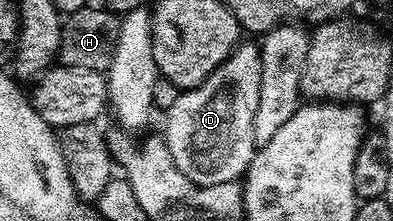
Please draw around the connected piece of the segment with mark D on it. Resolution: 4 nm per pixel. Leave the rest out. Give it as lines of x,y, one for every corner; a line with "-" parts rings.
241,42
228,55
226,61
222,61
222,65
218,65
218,69
214,69
214,73
210,73
210,77
206,77
206,81
202,81
196,87
190,87
179,92
180,95
168,107
168,116
164,119
164,131
162,130
162,138
168,147
170,157
174,161
174,165
179,171
186,176
191,183
196,183
199,187
209,187
210,185
218,185
219,183
230,183
239,180
247,171
252,156
258,150
258,144
254,141
254,117
258,109
258,89
262,79
262,61
260,60
260,48
255,42

